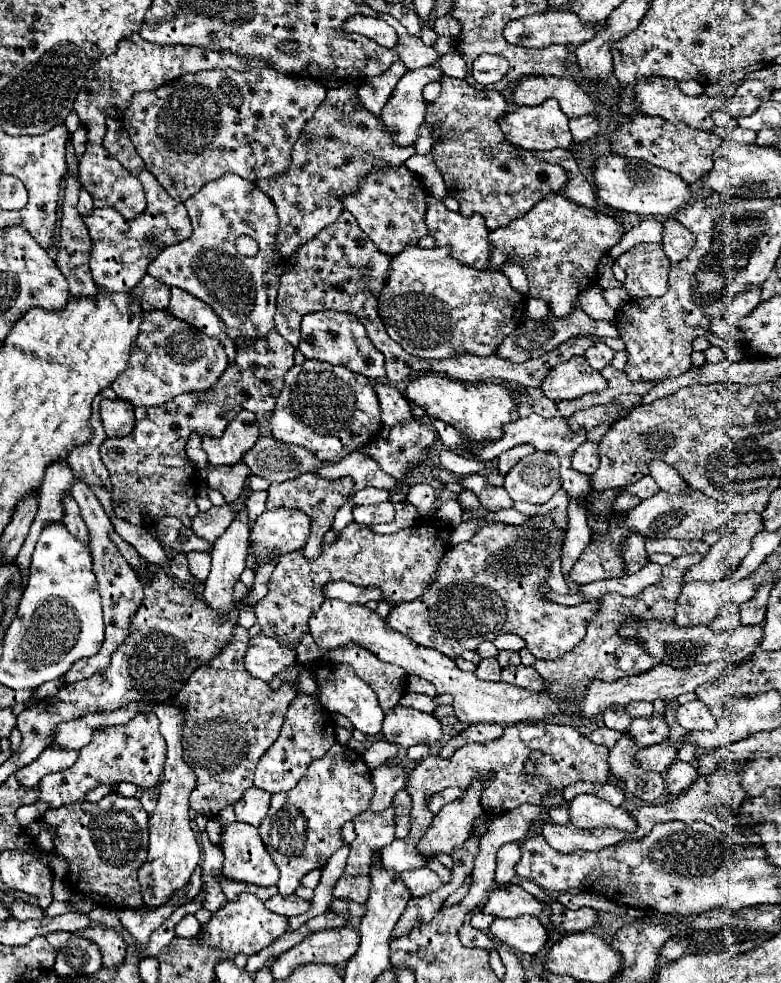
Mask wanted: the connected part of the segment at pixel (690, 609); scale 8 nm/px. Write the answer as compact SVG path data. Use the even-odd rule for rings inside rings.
M750 577L738 581L738 583L704 583L694 581L686 583L680 589L680 595L676 599L676 625L680 627L692 627L692 625L708 625L718 613L722 605L730 603L746 603L754 597L756 585Z

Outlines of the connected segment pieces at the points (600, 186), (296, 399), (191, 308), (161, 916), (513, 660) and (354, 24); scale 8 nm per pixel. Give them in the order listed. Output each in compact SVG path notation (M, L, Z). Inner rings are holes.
M614 155L596 157L592 169L592 181L596 185L596 195L602 203L616 211L642 213L642 215L674 215L692 197L692 189L682 177L660 169L642 159L626 159Z
M306 359L284 375L284 389L276 399L270 429L278 441L302 445L322 461L336 463L376 437L382 429L380 411L370 379L340 365Z
M178 287L170 289L170 303L168 303L166 311L182 321L188 321L192 327L200 329L202 333L206 333L210 337L228 339L224 333L224 323L216 317L216 313L208 305L204 305L204 301L196 299L194 295L190 295Z
M178 893L172 901L168 901L162 907L158 907L156 911L142 911L142 907L136 907L136 909L120 909L118 911L118 919L120 919L122 927L128 933L132 933L132 937L138 943L148 943L150 933L156 931L170 917L170 913L176 907L184 905L184 903L186 903L186 895L184 893Z
M500 651L498 653L498 663L500 663L500 667L520 665L520 655L516 651Z
M350 17L344 25L344 31L348 33L360 33L372 41L376 41L378 45L392 49L398 45L398 35L394 31L394 27L390 27L386 21L382 19L374 19L374 17Z

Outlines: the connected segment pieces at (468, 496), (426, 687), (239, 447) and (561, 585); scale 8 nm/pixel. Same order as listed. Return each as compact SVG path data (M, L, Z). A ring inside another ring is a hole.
M464 491L458 495L458 503L466 509L466 511L478 511L480 509L480 501L472 491Z
M408 677L408 691L416 691L416 693L424 693L424 695L430 695L430 697L436 696L436 691L434 691L434 687L428 683L428 681L424 681L424 679L420 679L420 677Z
M240 411L230 425L226 425L222 437L204 437L202 449L208 453L210 465L234 465L260 437L256 415Z
M560 559L552 561L552 565L550 565L548 585L550 585L554 591L558 591L558 593L568 593L568 585L566 585L566 581L564 581L562 573L560 573Z

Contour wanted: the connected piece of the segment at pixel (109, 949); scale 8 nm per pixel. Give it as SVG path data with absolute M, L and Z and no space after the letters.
M90 925L84 931L76 933L78 937L86 937L88 941L96 943L104 961L104 967L118 967L124 961L124 953L126 953L126 943L122 939L122 935L110 927L102 927L102 925Z

